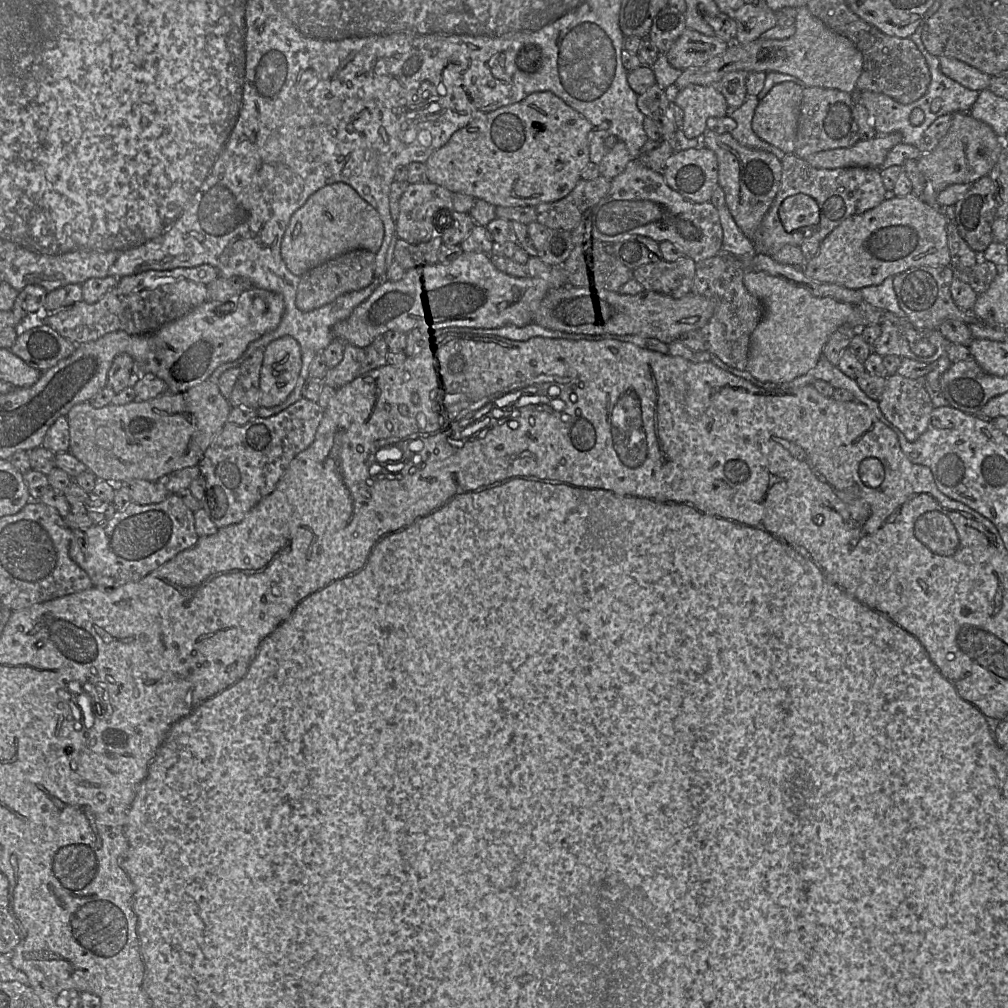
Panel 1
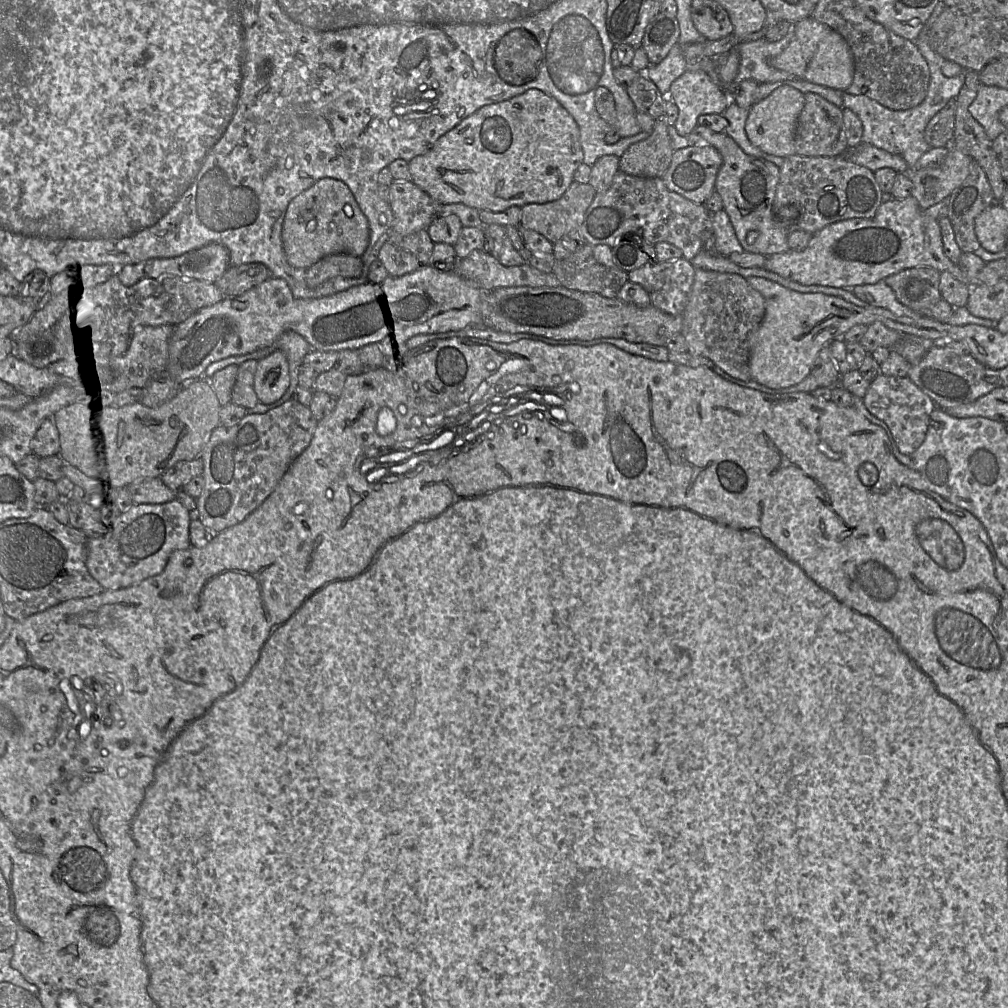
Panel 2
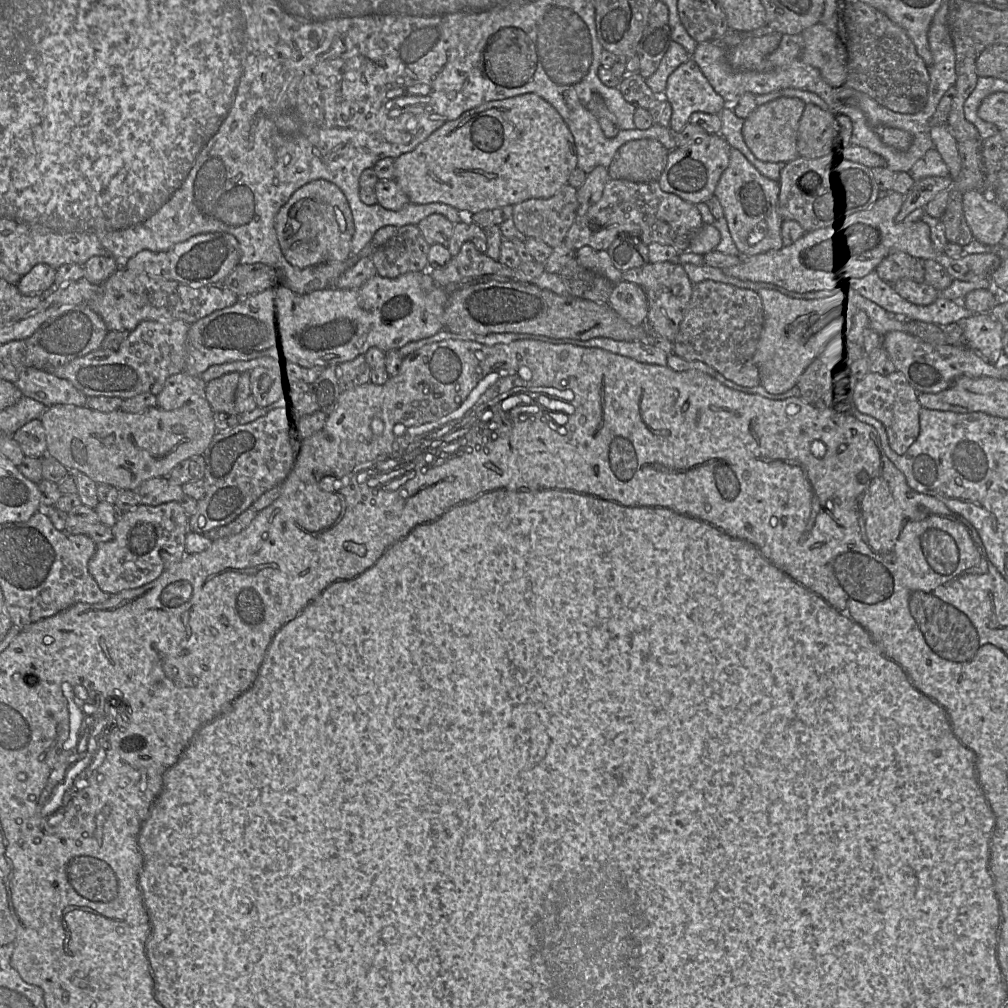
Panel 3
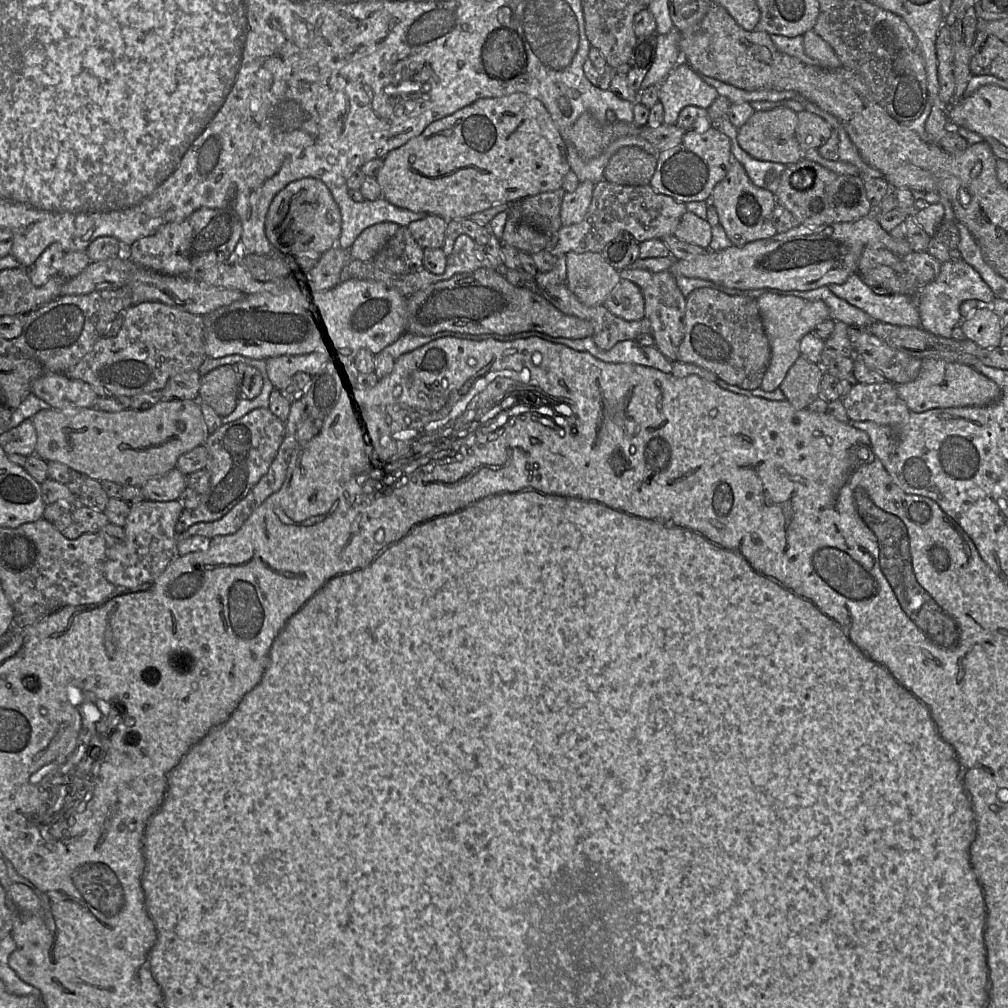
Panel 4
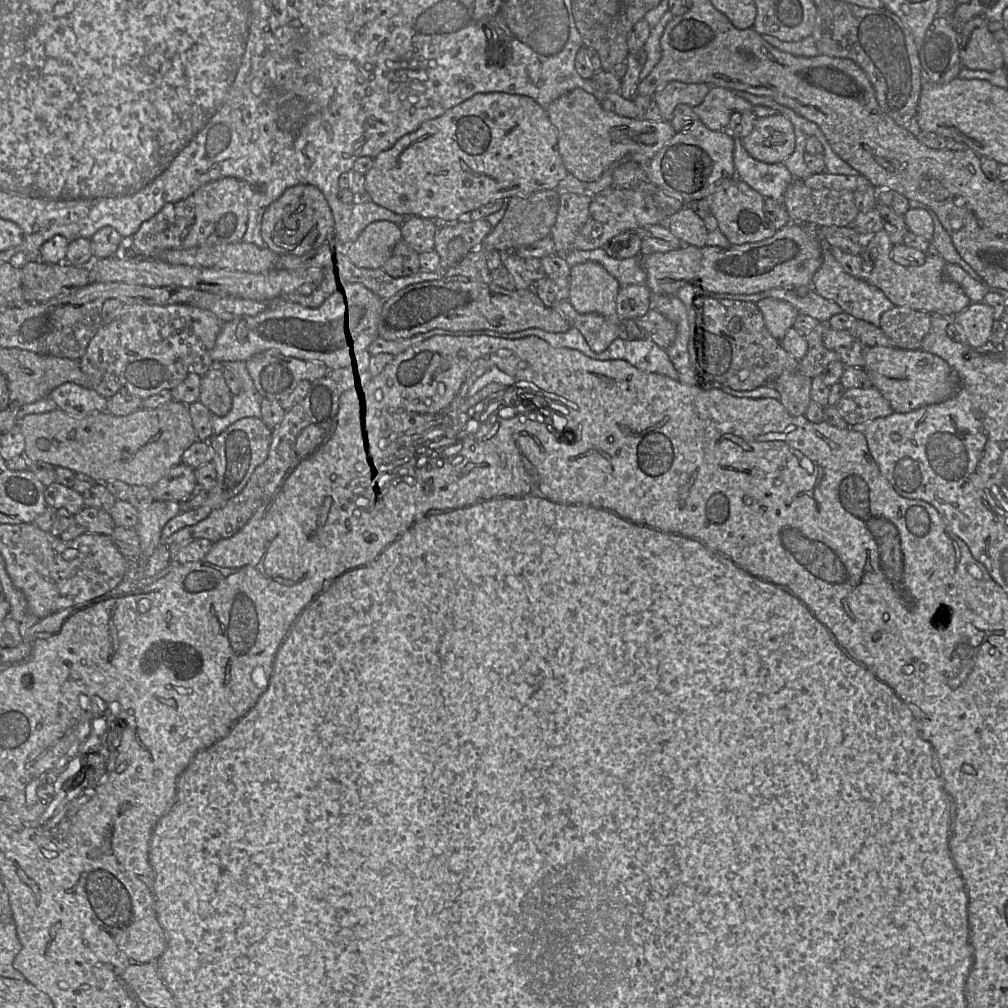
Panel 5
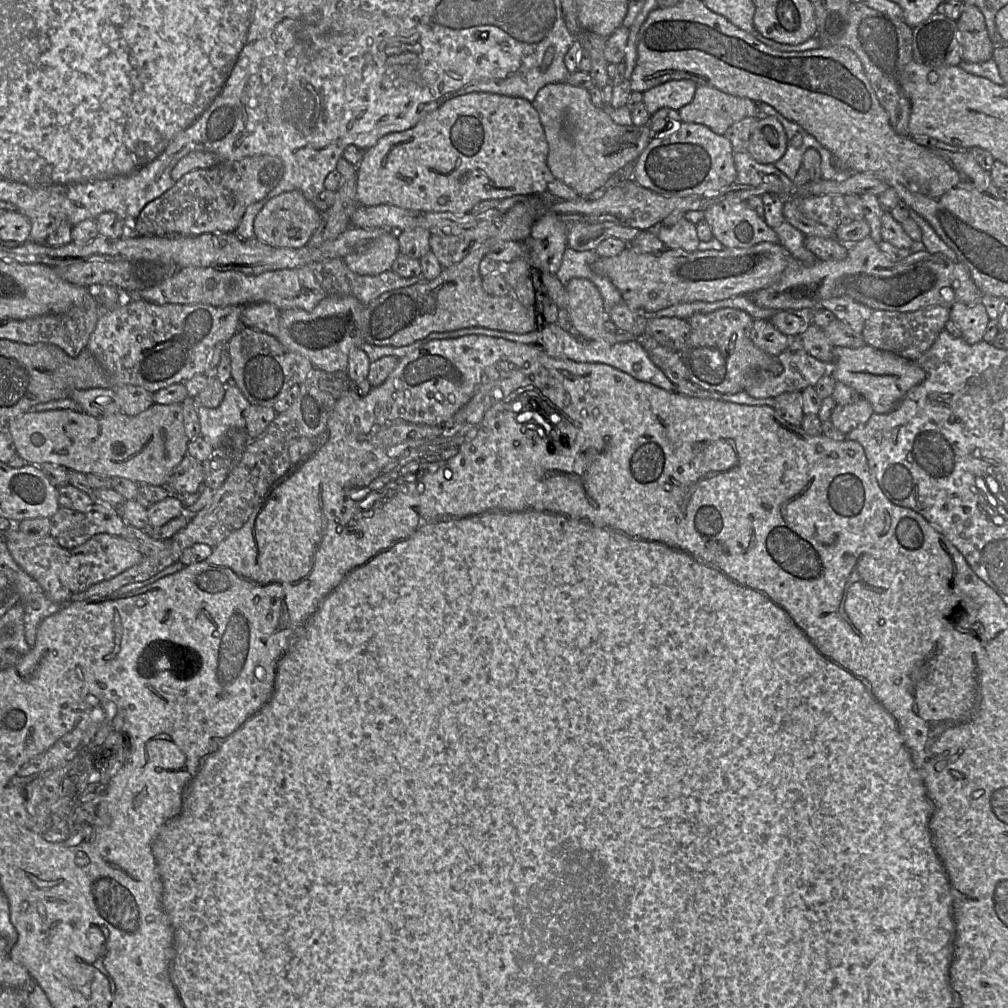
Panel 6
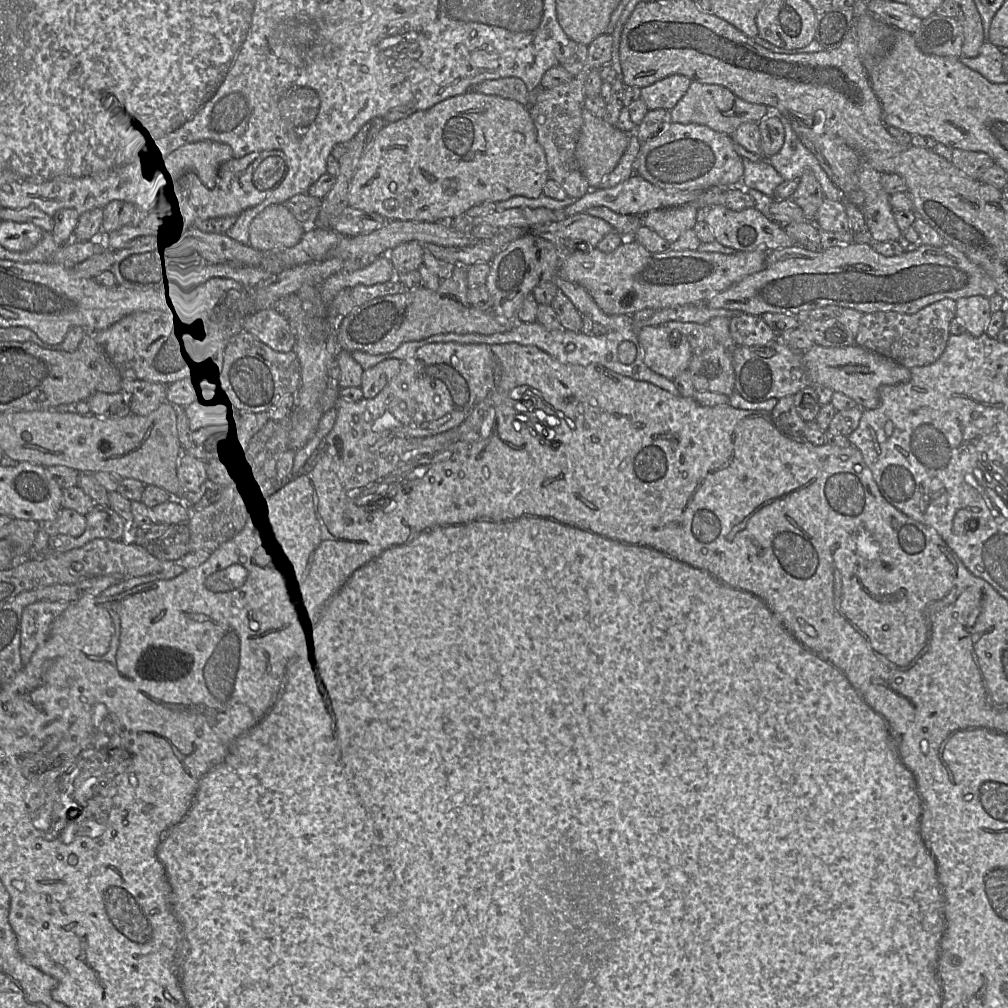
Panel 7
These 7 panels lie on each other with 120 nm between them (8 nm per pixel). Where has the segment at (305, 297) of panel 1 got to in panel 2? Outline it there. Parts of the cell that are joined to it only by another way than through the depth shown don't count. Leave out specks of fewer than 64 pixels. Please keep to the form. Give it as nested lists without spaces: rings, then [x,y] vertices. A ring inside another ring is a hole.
[[[346,253],[326,256],[305,269],[304,279],[315,288],[335,277],[356,278],[361,275],[363,262],[360,257]]]

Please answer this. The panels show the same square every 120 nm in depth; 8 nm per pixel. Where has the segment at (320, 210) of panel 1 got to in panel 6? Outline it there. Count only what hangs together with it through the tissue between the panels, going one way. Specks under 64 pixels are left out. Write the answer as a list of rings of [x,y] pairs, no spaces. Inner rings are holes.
[[[301,192],[281,194],[269,201],[254,221],[255,240],[271,248],[302,249],[306,247],[322,222],[322,214]]]

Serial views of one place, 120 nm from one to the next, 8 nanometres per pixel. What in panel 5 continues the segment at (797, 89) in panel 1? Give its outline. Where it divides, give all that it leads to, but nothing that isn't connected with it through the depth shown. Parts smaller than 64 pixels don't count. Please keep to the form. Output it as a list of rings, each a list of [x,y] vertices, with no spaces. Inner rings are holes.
[[[777,113],[756,118],[751,132],[741,139],[748,154],[766,164],[784,162],[795,150],[795,133],[790,120]]]

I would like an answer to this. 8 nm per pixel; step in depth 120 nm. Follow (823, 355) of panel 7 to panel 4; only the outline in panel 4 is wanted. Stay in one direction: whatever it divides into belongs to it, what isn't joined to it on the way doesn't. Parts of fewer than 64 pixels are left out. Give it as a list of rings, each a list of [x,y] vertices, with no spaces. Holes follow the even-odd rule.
[[[923,358],[917,378],[896,386],[899,397],[912,413],[939,408],[986,406],[1001,396],[1000,387],[975,368],[938,358]]]

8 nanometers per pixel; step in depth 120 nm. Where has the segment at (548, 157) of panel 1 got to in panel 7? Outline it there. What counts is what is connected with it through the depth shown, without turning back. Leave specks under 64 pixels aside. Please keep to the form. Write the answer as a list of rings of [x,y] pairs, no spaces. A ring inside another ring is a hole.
[[[470,91],[446,99],[427,110],[415,112],[406,118],[384,126],[359,158],[348,190],[348,206],[367,213],[379,214],[390,222],[447,223],[463,216],[468,209],[477,204],[496,204],[517,196],[536,199],[543,194],[543,188],[548,180],[545,153],[537,140],[537,131],[530,116],[529,107],[500,96]]]

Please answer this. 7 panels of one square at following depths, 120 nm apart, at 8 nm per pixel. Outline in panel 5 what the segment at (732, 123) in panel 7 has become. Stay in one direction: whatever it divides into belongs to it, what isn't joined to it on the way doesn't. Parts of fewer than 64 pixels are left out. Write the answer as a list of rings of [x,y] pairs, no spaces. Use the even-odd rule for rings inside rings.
[[[711,87],[703,102],[693,107],[700,122],[713,131],[724,131],[733,113],[753,111],[753,105],[737,93]]]

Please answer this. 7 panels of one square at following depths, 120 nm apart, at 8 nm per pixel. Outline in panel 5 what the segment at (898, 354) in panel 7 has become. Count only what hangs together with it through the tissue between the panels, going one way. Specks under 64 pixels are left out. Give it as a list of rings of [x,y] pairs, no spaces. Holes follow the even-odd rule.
[[[894,306],[881,315],[879,327],[895,347],[918,350],[930,330],[932,314]]]

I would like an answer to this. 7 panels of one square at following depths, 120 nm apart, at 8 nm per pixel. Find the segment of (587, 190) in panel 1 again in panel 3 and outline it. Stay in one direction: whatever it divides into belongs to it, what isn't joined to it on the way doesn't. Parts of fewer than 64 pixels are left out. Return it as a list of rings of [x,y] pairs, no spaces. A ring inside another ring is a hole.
[[[565,185],[551,198],[529,199],[514,205],[512,220],[519,236],[542,241],[554,249],[563,244],[578,216],[578,210],[577,189]]]

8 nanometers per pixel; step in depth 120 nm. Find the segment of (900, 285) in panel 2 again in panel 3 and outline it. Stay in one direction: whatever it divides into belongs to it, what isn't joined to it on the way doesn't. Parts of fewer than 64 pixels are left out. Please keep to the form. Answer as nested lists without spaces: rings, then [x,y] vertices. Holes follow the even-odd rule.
[[[903,252],[890,253],[875,270],[875,275],[889,284],[903,279],[922,283],[924,282],[924,273],[923,261]]]

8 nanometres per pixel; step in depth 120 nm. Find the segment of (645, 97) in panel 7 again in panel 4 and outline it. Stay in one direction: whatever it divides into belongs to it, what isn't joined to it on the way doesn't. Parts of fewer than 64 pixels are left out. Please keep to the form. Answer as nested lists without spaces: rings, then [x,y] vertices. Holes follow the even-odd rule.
[[[680,62],[659,85],[659,102],[663,105],[663,123],[675,125],[681,110],[687,106],[707,109],[719,96],[717,91],[708,85],[689,65]]]

